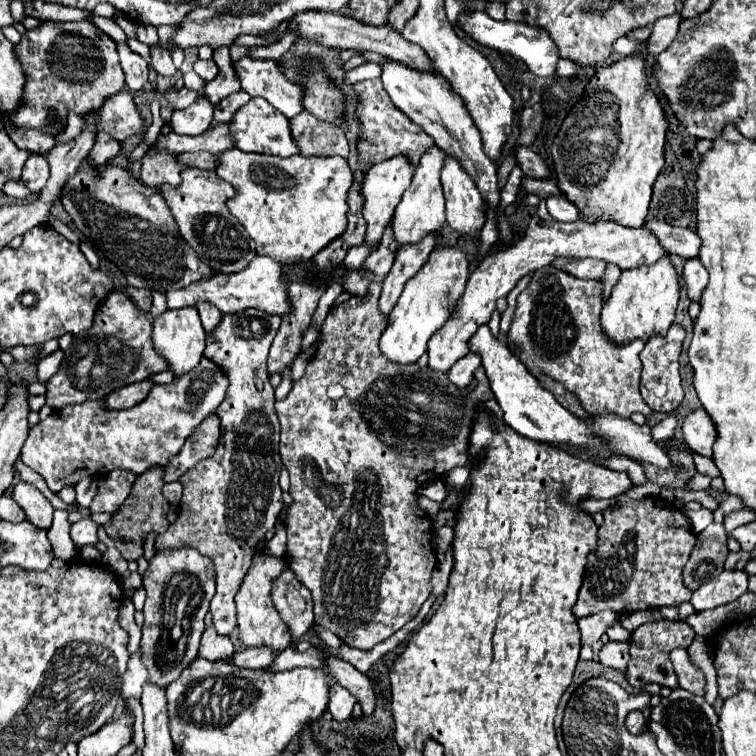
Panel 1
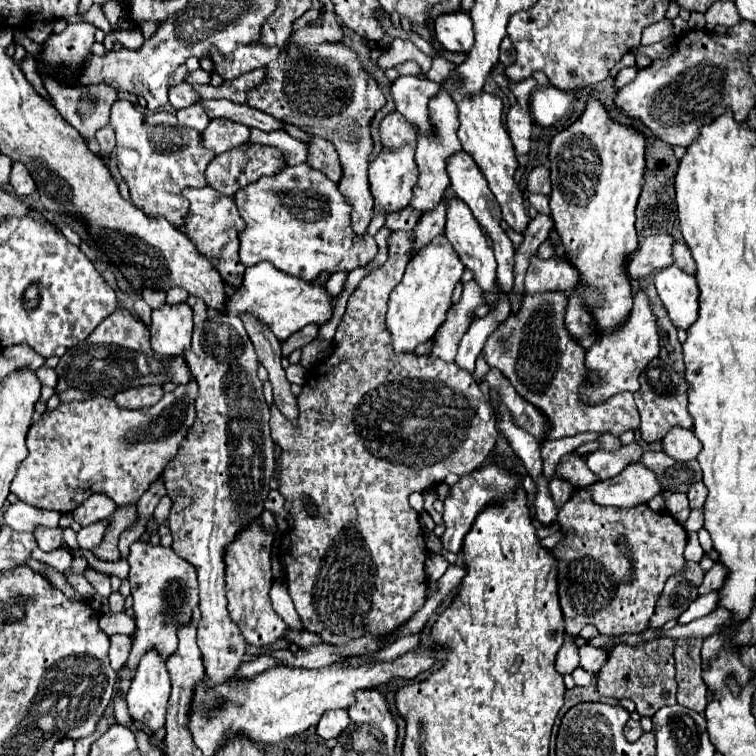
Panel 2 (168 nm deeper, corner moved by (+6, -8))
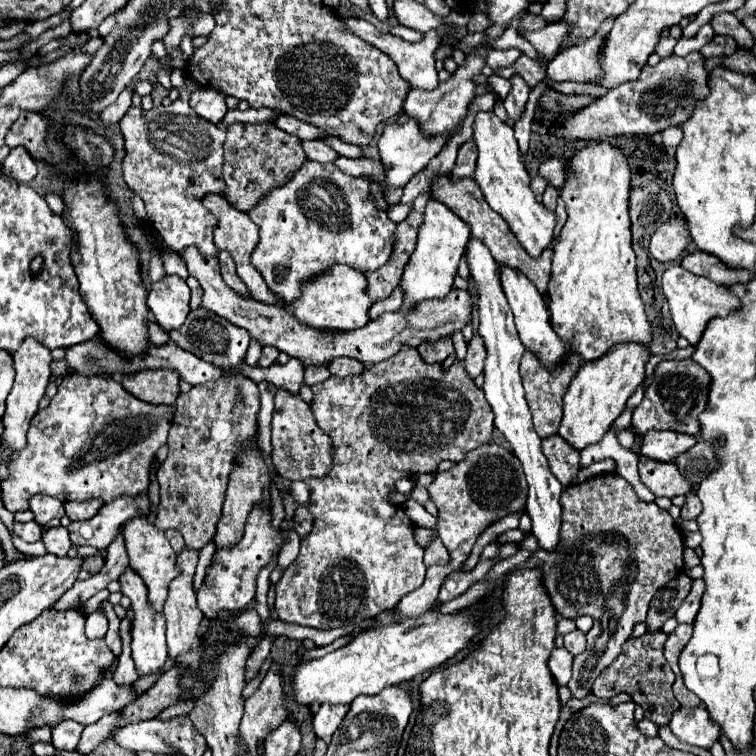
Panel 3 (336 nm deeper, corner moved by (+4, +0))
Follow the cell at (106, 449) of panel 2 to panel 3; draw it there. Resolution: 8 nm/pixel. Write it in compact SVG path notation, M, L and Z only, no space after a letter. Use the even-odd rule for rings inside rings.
M74 372L66 374L58 386L56 396L48 408L36 412L28 430L28 446L12 458L10 476L2 482L2 502L10 512L28 510L28 500L34 494L48 494L62 502L100 498L112 502L120 496L144 494L150 486L150 468L160 446L168 442L168 428L176 406L164 408L164 404L144 404L122 388L116 378L92 376L84 378Z

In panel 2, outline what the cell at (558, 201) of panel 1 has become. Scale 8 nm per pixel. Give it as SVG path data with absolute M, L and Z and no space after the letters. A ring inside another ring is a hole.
M528 194L528 200L530 200L530 204L532 204L540 214L546 214L546 216L548 216L548 210L550 210L550 206L548 206L548 196L544 196L544 194Z

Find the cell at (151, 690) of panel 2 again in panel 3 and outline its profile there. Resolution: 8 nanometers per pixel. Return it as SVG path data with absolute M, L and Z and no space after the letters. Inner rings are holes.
M128 568L122 576L122 594L126 594L132 602L134 608L134 622L132 622L132 658L136 664L136 670L140 676L148 676L148 674L160 674L166 658L168 658L168 650L166 650L166 624L164 624L164 616L156 614L152 610L152 606L146 602L146 586L142 582L140 576L136 576L136 572L132 568Z

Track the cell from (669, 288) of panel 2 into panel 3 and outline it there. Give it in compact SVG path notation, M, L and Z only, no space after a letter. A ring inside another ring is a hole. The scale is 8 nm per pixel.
M670 262L666 266L666 272L662 276L662 292L670 304L672 320L680 336L684 336L690 344L696 344L708 324L714 316L726 316L732 308L738 308L736 296L732 296L726 288L720 288L720 284L714 284L708 278L696 276L680 266L680 262Z

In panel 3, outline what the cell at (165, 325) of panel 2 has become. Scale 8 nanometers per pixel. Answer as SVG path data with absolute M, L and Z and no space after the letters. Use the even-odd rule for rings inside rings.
M164 276L152 284L148 292L148 308L164 332L172 332L184 324L190 312L190 288L178 276Z

